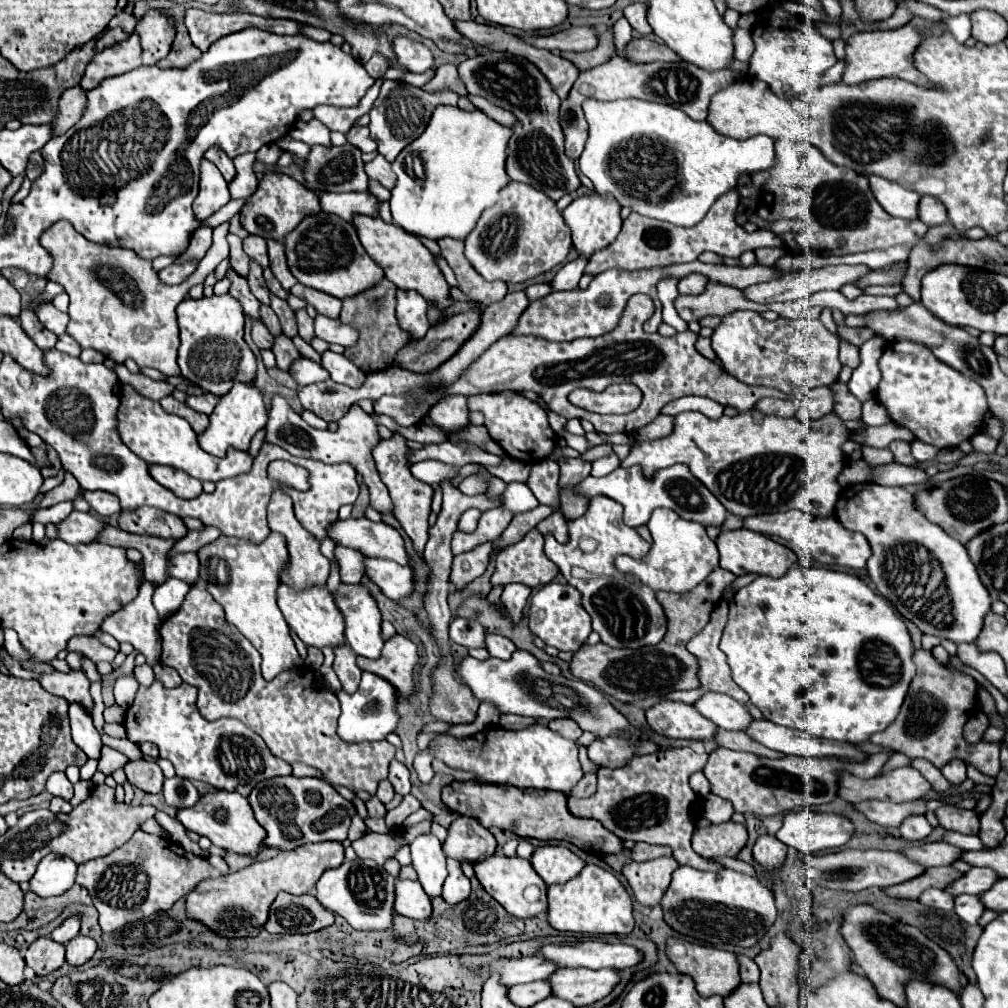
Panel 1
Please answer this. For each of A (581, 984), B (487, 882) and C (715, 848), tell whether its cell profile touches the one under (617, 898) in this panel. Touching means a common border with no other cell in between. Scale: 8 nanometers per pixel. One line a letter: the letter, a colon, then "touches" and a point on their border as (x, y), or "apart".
A: apart
B: touches (546, 900)
C: apart

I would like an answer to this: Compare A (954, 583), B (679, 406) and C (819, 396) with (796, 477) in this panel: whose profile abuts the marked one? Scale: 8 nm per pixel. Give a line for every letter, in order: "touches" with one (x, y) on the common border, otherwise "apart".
A: touches (837, 500)
B: touches (699, 413)
C: touches (814, 421)

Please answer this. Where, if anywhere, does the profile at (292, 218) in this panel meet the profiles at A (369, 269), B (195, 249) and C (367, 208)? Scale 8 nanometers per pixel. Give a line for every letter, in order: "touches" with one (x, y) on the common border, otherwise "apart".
A: touches (299, 222)
B: apart
C: touches (319, 201)

